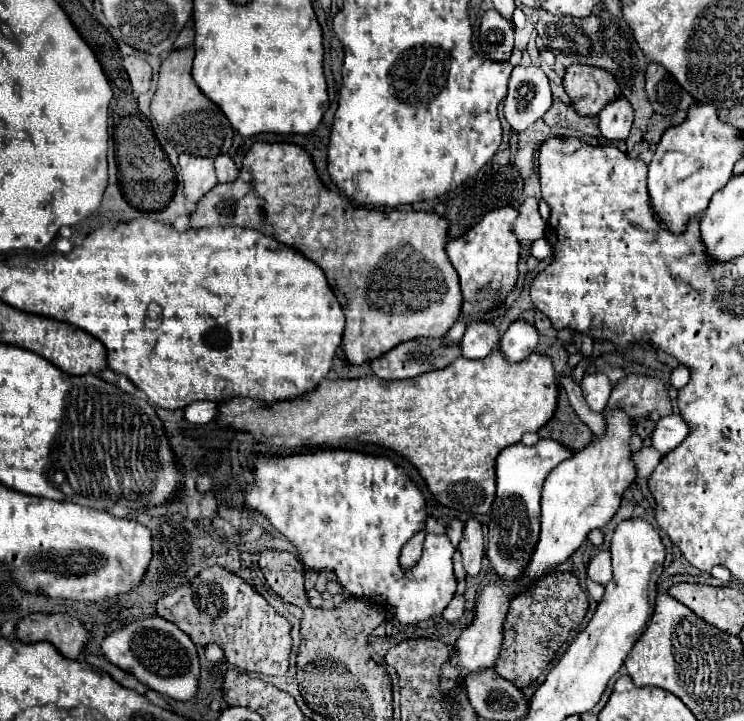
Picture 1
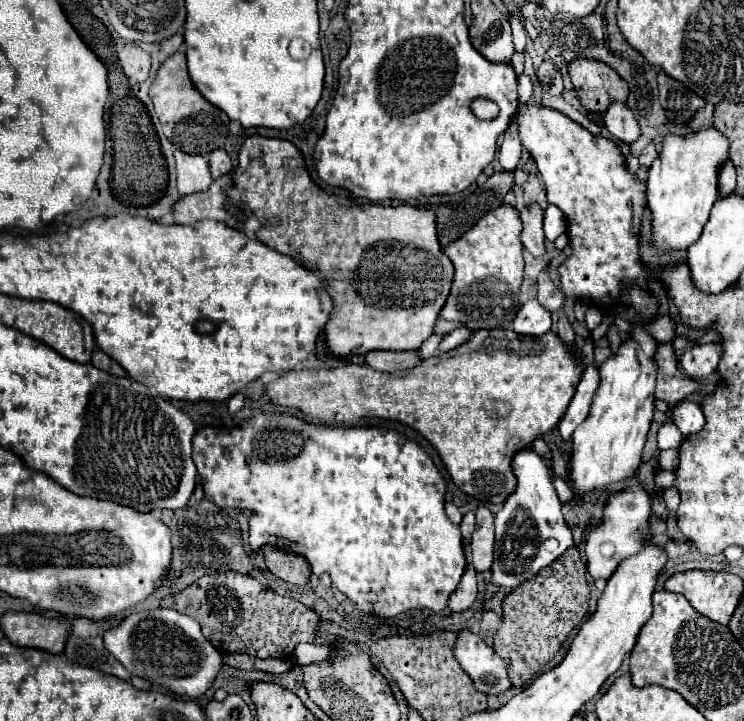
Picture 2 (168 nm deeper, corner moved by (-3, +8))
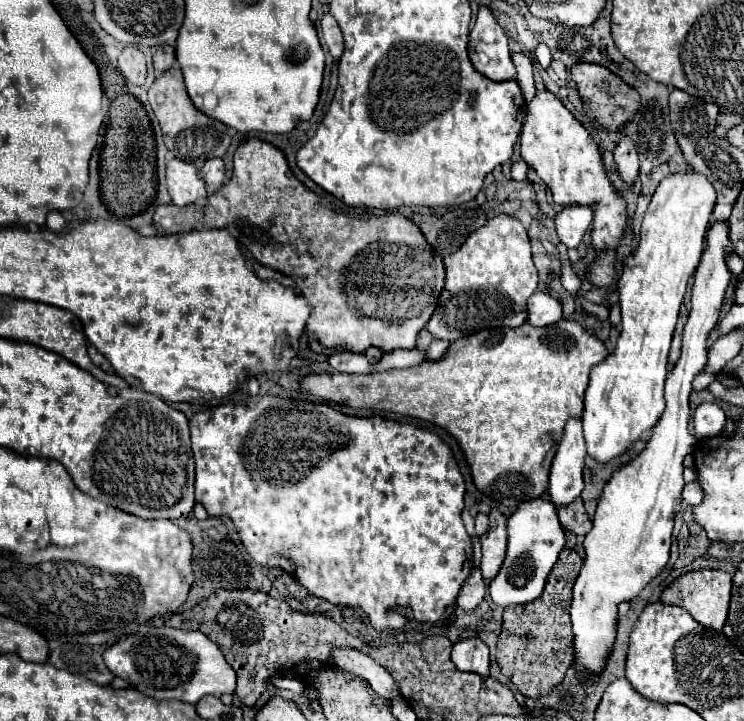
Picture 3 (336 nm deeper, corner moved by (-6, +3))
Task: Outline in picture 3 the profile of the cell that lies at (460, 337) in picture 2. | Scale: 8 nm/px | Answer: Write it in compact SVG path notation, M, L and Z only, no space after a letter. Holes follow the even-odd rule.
M433 340L433 342L429 344L429 348L427 348L427 360L439 360L439 358L445 354L447 348L449 348L449 342Z

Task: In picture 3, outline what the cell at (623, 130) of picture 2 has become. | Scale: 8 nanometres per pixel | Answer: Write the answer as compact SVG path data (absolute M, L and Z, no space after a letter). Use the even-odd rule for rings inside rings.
M621 140L615 146L613 158L615 158L615 168L617 168L619 176L621 176L621 180L627 186L633 186L637 176L639 176L639 160L637 160L635 144L631 140Z

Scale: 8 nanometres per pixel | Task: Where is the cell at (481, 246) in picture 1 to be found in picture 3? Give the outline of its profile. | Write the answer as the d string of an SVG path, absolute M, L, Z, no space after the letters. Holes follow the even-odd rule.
M499 214L487 220L485 226L475 230L455 254L445 258L445 288L439 296L439 304L431 320L427 322L425 330L437 340L455 342L461 336L471 336L473 332L479 332L491 326L517 328L527 320L527 300L535 290L537 290L537 268L531 258L527 228L517 218Z

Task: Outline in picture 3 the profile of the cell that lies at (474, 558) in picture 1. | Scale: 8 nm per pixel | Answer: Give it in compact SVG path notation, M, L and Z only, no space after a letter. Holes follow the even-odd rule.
M493 508L489 514L491 528L481 536L483 542L483 558L481 558L481 574L485 580L493 580L497 576L507 548L507 518L499 508Z

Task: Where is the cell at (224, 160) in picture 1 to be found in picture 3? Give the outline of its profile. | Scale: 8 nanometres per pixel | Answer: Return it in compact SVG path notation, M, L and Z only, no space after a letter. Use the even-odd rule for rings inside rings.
M213 158L213 160L207 160L203 164L203 168L199 170L199 176L203 178L203 182L211 188L219 188L223 184L223 178L225 178L225 166L223 166L223 160L221 158Z

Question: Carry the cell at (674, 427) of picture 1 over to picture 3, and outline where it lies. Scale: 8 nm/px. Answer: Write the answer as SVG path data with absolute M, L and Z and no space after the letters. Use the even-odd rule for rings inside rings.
M703 402L701 406L697 406L695 416L693 416L695 432L697 436L717 436L723 430L725 420L727 420L725 412L719 404Z

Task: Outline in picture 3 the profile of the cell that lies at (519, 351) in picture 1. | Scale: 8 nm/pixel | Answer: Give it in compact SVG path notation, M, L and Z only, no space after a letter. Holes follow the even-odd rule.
M535 292L529 298L529 324L533 326L551 326L563 318L561 302L545 292Z

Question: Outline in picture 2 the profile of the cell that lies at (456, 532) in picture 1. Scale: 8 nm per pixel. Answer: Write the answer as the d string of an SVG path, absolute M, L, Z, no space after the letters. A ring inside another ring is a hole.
M466 513L460 523L460 531L463 537L463 545L471 543L472 531L474 531L474 513Z

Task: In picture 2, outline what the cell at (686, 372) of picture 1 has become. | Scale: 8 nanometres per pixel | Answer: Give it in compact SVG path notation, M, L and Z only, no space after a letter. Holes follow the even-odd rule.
M708 343L708 345L692 345L686 349L680 357L680 367L690 379L700 379L708 377L716 371L718 359L720 359L720 345L718 343Z

